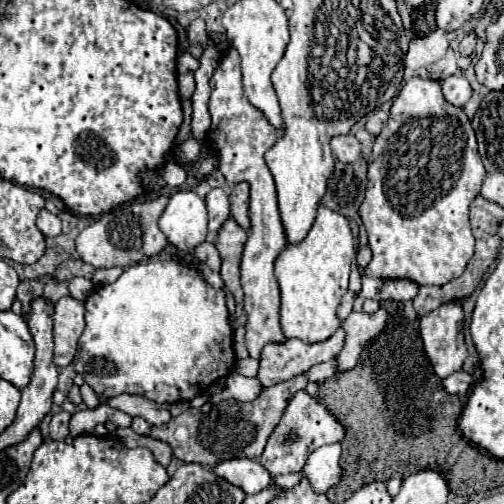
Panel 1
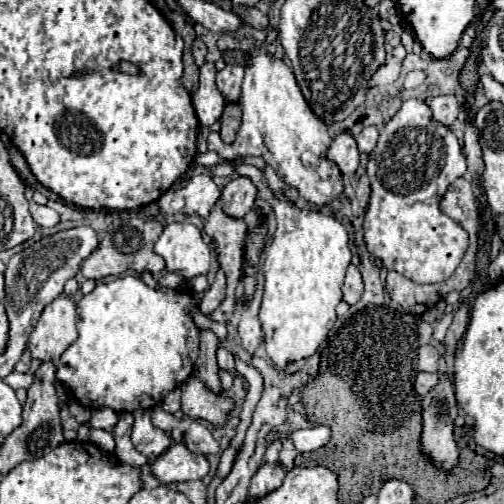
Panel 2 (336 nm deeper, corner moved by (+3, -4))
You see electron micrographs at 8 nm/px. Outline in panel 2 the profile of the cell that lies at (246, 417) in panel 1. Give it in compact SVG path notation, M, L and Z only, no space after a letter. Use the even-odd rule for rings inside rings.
M138 408L132 412L134 426L132 426L132 442L136 450L140 450L150 460L162 456L170 448L170 438L152 426L150 422L150 410Z

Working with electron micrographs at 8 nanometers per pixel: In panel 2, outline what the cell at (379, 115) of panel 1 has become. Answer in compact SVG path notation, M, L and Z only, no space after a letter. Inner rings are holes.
M368 126L364 128L364 132L360 132L356 136L356 142L358 142L358 150L360 152L372 152L376 148L376 140L378 140L378 130L374 126Z

